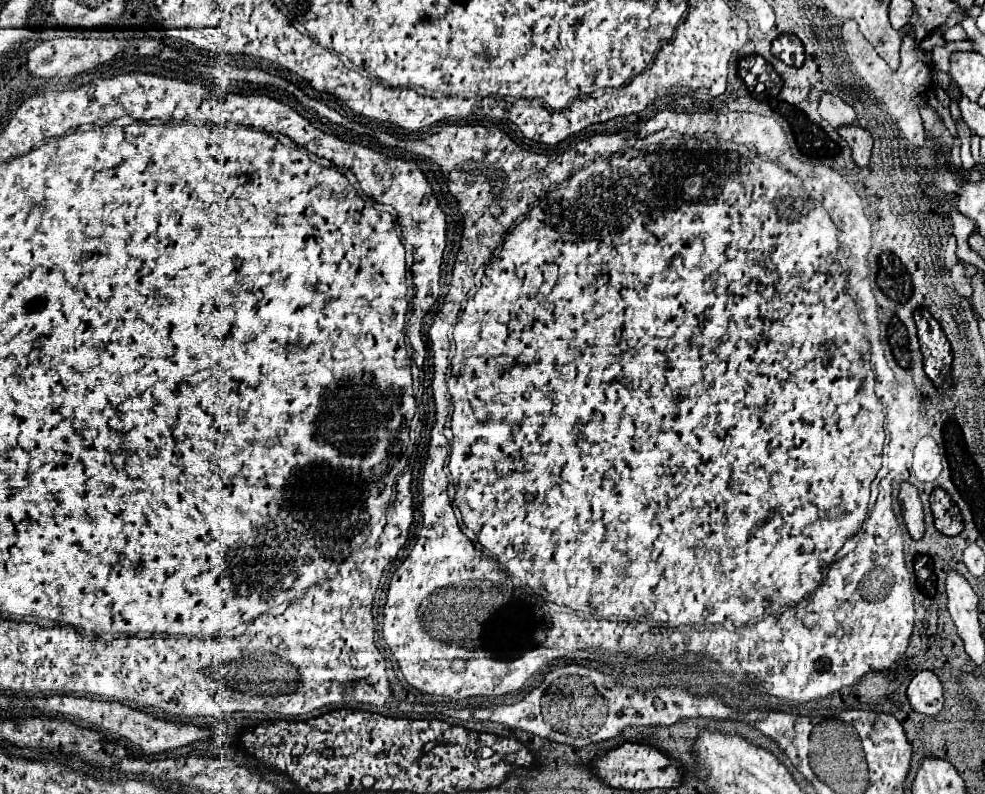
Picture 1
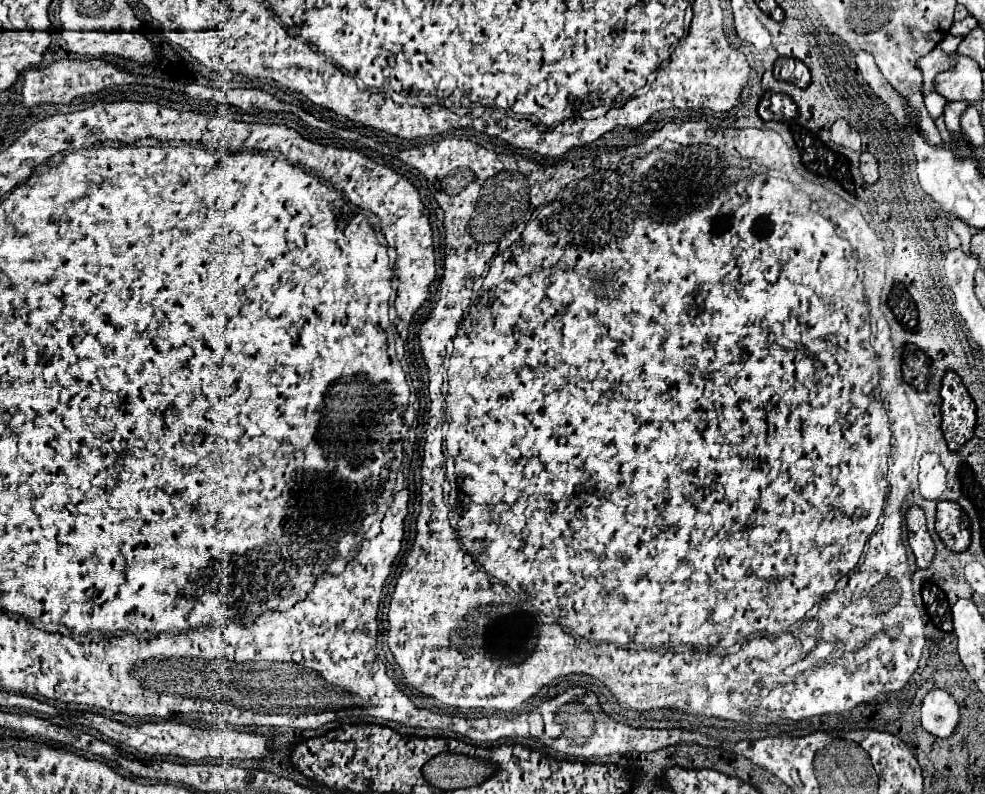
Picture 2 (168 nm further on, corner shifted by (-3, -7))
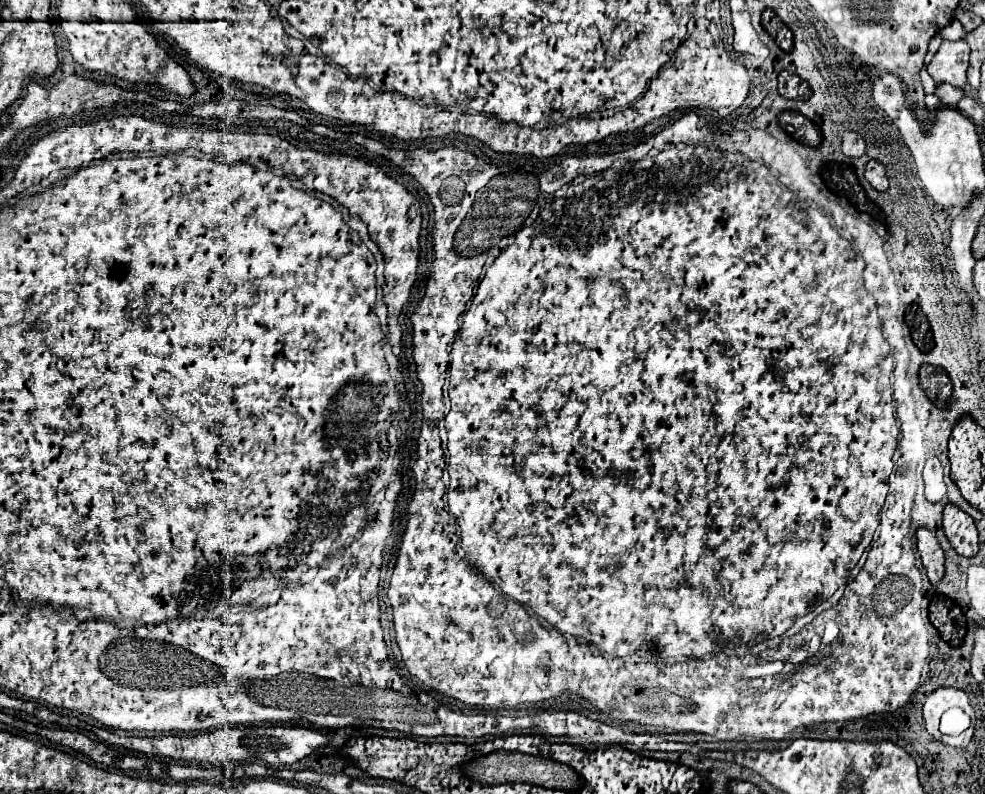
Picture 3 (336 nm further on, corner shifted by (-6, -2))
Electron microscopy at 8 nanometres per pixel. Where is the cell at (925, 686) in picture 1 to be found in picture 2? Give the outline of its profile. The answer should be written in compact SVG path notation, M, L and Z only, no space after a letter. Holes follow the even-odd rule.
M932 690L926 694L922 708L922 728L936 738L950 738L960 722L956 700L946 690Z

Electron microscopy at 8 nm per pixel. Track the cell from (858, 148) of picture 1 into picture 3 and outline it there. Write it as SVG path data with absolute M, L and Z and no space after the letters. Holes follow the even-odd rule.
M871 159L871 161L867 163L867 167L865 167L865 179L867 179L877 191L885 191L885 189L887 189L885 167L883 167L879 161L875 161L875 159Z

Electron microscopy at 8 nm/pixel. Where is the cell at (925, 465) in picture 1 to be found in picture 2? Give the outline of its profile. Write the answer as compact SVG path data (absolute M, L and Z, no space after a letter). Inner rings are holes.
M924 454L920 460L920 494L926 500L938 500L946 490L946 470L936 454Z

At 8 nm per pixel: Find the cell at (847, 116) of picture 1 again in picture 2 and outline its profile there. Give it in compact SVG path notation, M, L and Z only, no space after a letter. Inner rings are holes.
M846 120L834 122L834 126L832 126L832 140L836 144L840 144L840 146L846 146L850 150L860 152L860 136L858 136L858 132L854 128L850 128L846 124Z

